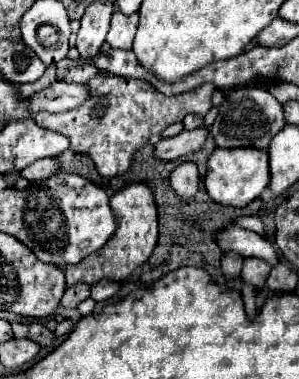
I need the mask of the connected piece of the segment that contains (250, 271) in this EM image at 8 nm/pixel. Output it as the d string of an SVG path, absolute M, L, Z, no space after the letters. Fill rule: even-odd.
M249 257L249 259L245 259L243 271L241 271L241 279L245 283L255 285L255 287L265 287L269 271L271 271L271 265L267 261L257 259L257 257Z

